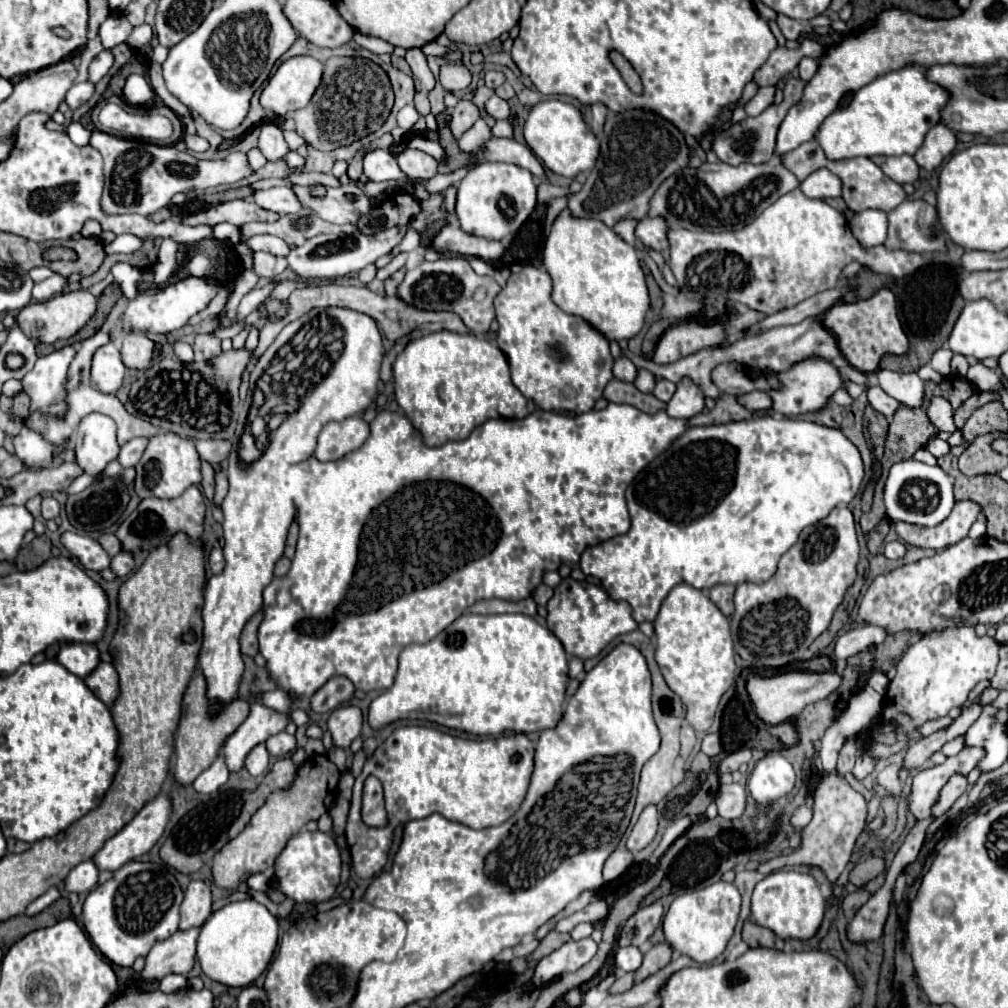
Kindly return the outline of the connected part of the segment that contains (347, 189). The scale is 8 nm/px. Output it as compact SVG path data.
M354 183L326 187L324 195L314 195L312 185L292 185L292 191L304 207L312 209L324 221L338 225L356 223L360 215L366 215L372 209L370 199Z

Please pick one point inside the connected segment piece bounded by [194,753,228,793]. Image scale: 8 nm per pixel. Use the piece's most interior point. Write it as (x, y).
(217, 774)

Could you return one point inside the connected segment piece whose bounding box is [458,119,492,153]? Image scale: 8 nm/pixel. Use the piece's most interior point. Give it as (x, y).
(477, 134)

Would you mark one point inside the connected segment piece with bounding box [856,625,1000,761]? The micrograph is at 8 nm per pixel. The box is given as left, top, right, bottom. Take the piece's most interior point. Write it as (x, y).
(935, 674)

